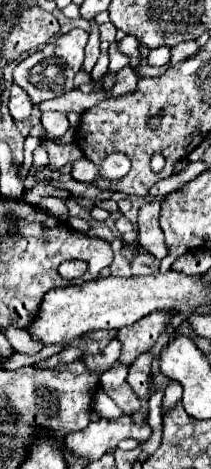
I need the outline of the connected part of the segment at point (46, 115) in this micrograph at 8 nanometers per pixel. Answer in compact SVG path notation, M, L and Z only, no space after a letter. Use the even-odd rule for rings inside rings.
M42 112L40 120L46 130L48 140L56 140L58 136L62 136L70 128L70 122L68 122L66 114L62 114L62 112Z

